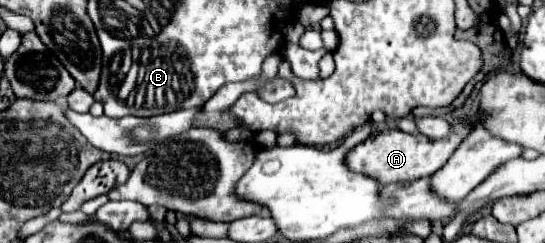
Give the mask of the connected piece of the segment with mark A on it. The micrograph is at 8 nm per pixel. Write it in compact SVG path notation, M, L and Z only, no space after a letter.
M473 109L471 115L451 123L451 133L443 139L429 139L425 135L411 135L411 133L403 133L399 129L381 131L375 137L371 135L367 141L359 143L351 151L351 157L347 157L347 165L351 165L351 169L355 169L355 171L367 173L371 177L379 177L379 181L383 181L383 185L397 183L397 181L415 181L415 179L421 179L421 177L431 177L437 169L441 169L449 161L453 151L469 137L469 133L477 125L481 125L481 121L485 117L487 115L481 109Z

